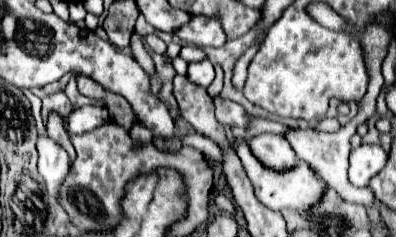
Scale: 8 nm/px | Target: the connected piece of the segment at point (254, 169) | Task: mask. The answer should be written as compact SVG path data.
M240 144L236 154L238 154L238 158L240 158L240 162L242 162L242 166L244 166L244 170L246 170L248 178L250 178L250 182L252 182L252 186L254 186L256 198L258 198L266 208L276 210L276 212L280 212L280 210L284 210L284 208L296 208L296 210L300 210L300 212L304 212L304 214L308 216L308 210L322 200L322 194L324 194L324 188L326 188L326 186L316 178L316 174L312 172L312 168L310 168L308 164L300 162L296 168L292 168L292 170L288 170L288 172L272 172L272 170L268 170L266 166L262 166L262 164L254 158L254 154L252 154L250 148L248 148L248 144Z

